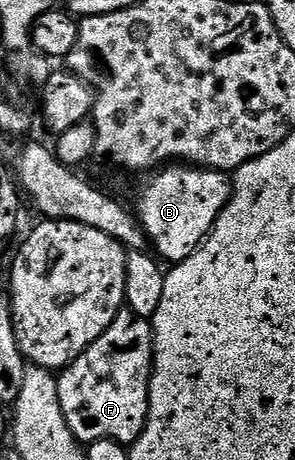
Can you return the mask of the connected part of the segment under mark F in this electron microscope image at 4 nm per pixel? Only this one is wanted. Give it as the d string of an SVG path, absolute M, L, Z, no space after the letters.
M121 309L116 318L87 348L59 375L60 383L55 383L54 398L60 408L60 416L66 420L68 430L77 443L87 444L94 440L109 438L115 442L131 444L140 439L140 433L148 423L148 393L152 379L151 321L138 316L133 310Z

